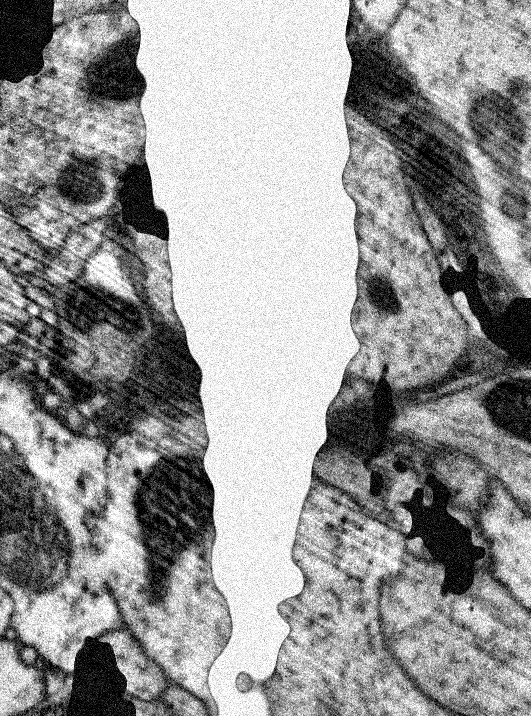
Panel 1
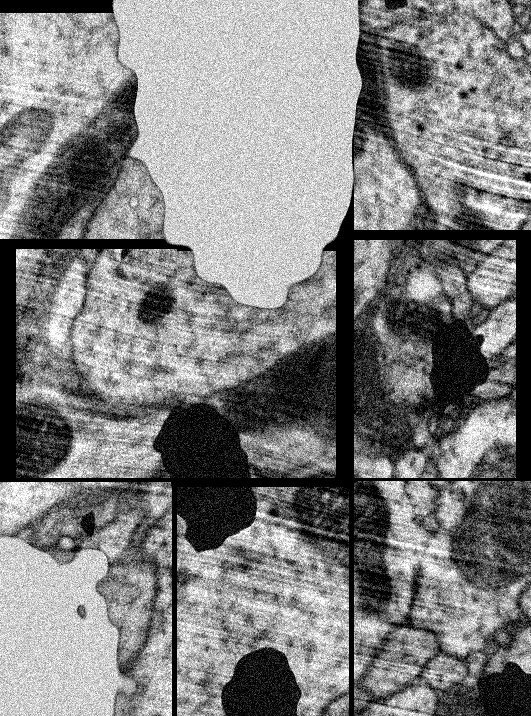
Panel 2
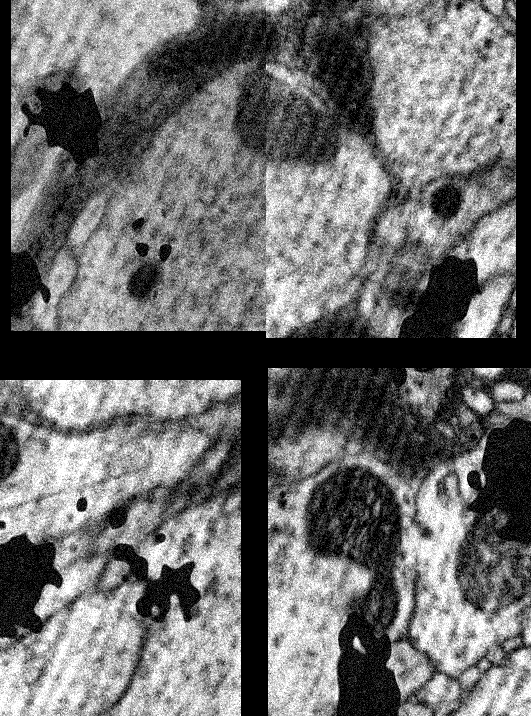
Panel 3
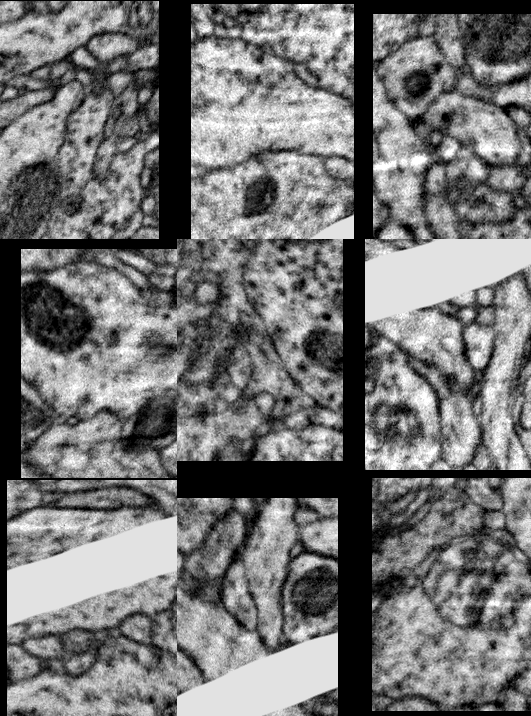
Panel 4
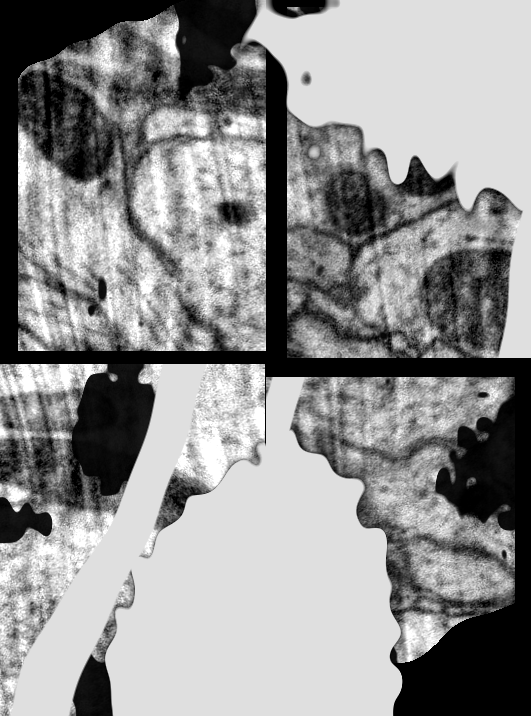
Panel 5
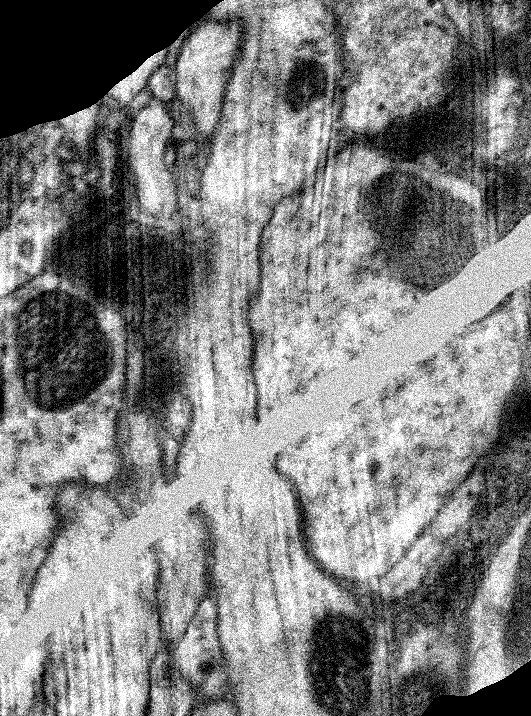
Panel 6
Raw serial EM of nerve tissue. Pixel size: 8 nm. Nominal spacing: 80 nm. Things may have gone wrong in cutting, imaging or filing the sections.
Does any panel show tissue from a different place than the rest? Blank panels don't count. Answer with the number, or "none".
4

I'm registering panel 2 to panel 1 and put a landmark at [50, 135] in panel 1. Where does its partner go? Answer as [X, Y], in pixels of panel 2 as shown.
[485, 131]

